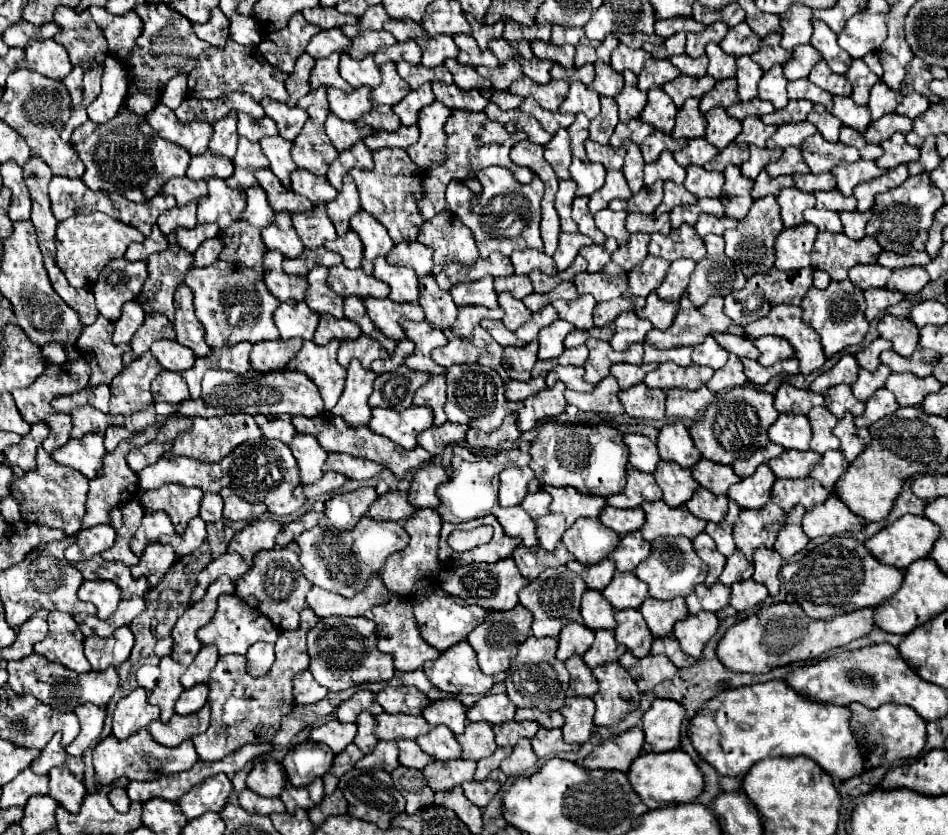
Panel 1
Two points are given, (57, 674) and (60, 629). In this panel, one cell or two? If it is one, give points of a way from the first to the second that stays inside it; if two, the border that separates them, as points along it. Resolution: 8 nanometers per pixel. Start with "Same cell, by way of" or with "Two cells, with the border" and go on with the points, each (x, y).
Two cells, with the border (34, 652), (39, 653), (48, 661), (63, 665), (68, 669), (72, 669), (72, 671), (76, 671), (76, 673), (89, 673), (92, 670)

